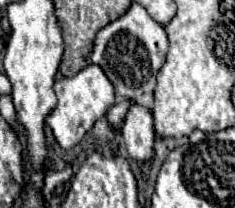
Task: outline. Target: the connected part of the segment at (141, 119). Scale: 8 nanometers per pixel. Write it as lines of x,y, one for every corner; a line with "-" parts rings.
132,102
130,110
122,122
120,134
126,142
128,154
136,162
146,162
154,156
154,126
152,114
146,106

